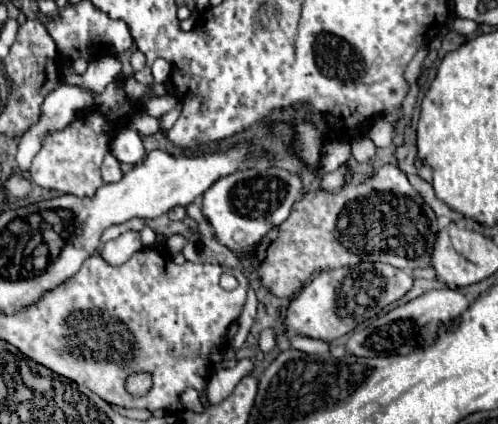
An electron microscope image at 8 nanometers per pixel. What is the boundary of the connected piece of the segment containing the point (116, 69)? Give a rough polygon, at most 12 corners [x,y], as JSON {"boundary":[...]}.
{"boundary":[[108,55],[74,75],[64,63],[62,79],[94,93],[102,93],[122,73],[122,61]]}

